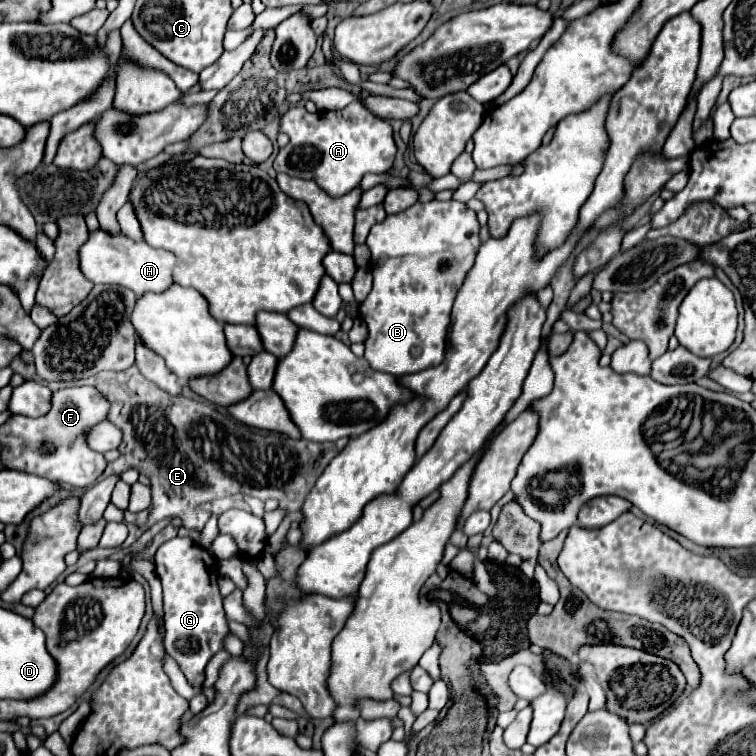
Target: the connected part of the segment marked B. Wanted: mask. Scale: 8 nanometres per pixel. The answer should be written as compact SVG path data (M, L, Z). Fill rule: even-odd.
M430 200L426 204L416 202L412 208L386 216L382 222L374 224L366 244L372 250L374 286L368 298L360 304L360 316L370 332L368 340L364 342L364 358L368 360L372 370L386 372L398 378L438 366L444 360L454 298L470 268L474 266L474 258L482 244L476 212L458 200Z

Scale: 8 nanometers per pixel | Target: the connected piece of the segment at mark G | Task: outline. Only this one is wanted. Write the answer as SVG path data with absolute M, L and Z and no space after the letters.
M176 536L162 544L156 552L154 570L164 588L164 622L166 652L178 662L186 680L194 688L202 688L204 668L208 660L222 650L222 638L228 634L222 594L218 590L218 562L188 536Z

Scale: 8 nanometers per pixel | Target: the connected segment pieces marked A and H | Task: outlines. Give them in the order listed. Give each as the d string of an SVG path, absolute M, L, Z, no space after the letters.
M352 102L336 112L316 114L306 112L306 108L290 108L282 116L280 130L288 134L290 142L276 154L274 170L304 180L316 180L316 184L332 196L350 192L368 172L388 172L396 154L392 126L372 116L360 102Z
M102 230L90 234L88 242L80 248L80 268L94 284L120 284L130 288L138 298L146 292L166 292L174 284L174 272L180 260L172 252L156 250L146 242L128 240L124 234L108 236Z

